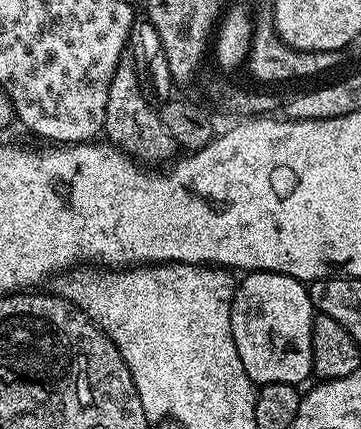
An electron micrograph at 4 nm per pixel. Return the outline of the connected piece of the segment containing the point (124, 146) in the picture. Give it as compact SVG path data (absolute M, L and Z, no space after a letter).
M131 58L121 59L118 69L114 69L110 93L106 93L106 117L102 135L111 146L144 165L164 165L177 158L178 148L174 137L166 133L159 110L146 101L142 85L138 85L138 73Z

